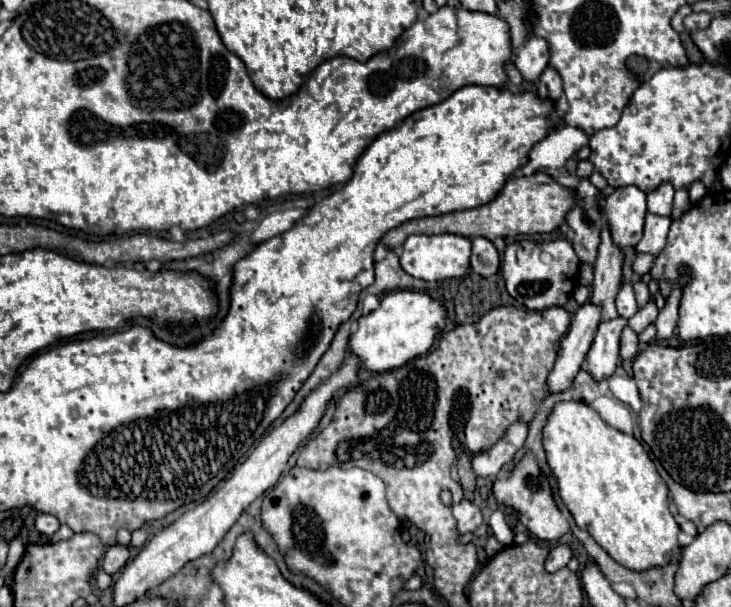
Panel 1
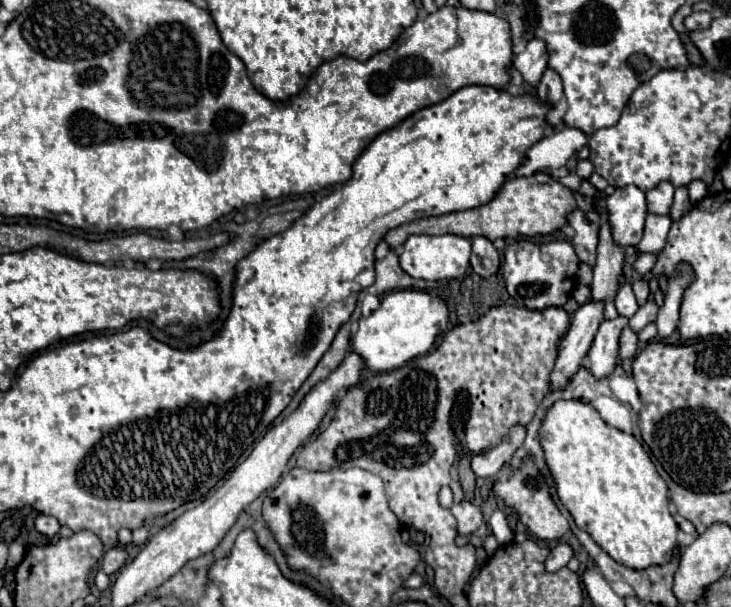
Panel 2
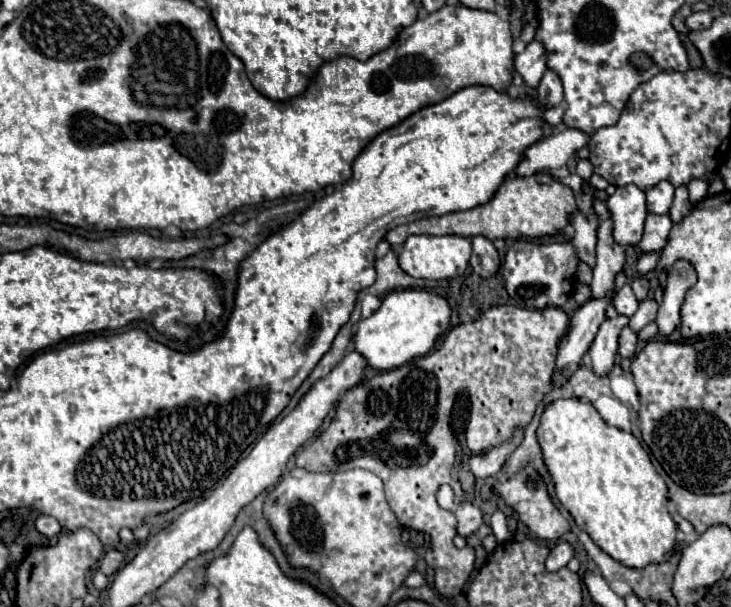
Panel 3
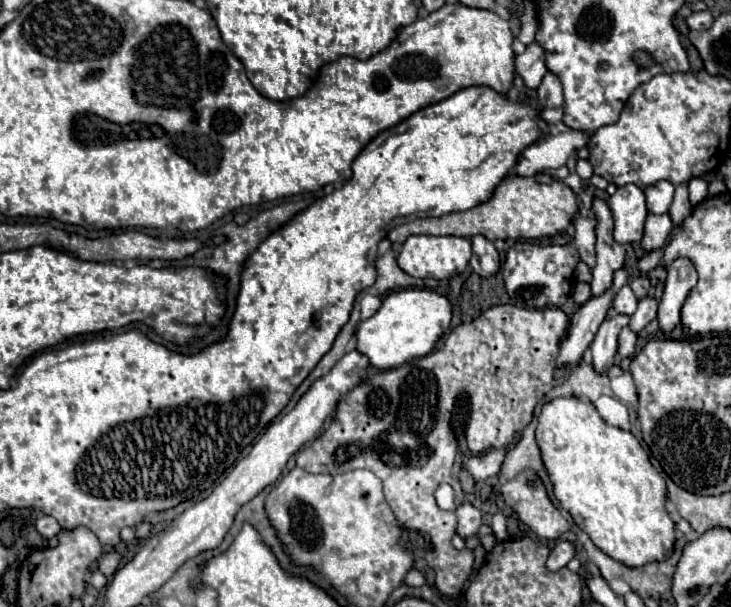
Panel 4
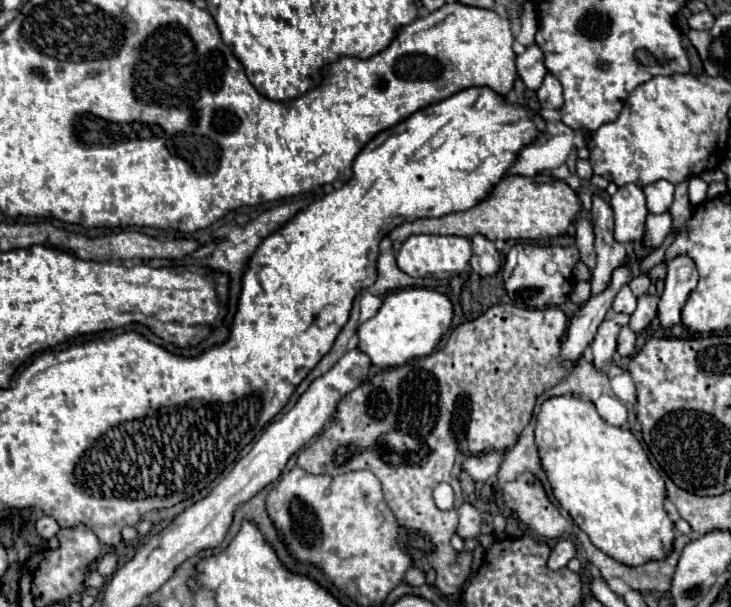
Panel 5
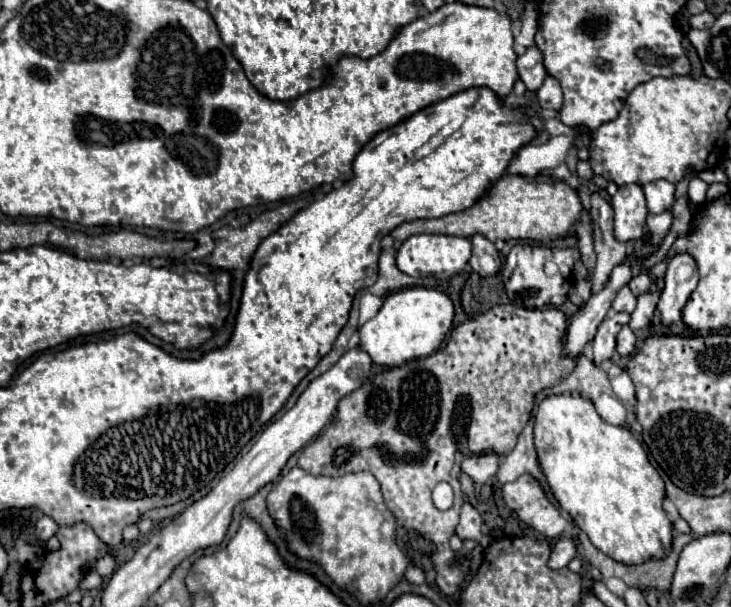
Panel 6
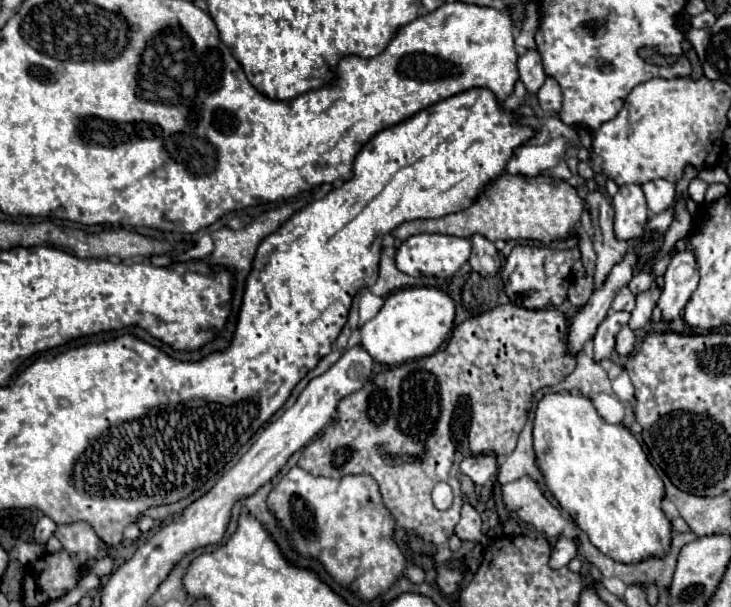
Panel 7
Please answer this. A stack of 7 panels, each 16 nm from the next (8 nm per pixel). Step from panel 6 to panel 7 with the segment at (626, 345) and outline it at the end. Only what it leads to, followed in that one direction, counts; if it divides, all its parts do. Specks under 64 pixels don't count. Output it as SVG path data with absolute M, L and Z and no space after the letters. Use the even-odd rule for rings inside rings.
M624 326L624 328L618 332L618 336L616 336L616 352L618 352L620 356L628 356L628 354L634 350L634 344L636 344L634 332L632 332L628 326Z

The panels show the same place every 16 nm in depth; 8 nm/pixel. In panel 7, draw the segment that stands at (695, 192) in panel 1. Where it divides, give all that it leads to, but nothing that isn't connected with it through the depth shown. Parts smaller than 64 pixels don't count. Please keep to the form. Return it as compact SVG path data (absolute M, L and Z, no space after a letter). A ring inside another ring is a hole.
M694 178L694 180L690 182L690 186L688 186L688 194L690 194L690 198L692 198L696 204L702 204L702 202L704 202L706 188L708 188L706 182L702 182L700 178Z

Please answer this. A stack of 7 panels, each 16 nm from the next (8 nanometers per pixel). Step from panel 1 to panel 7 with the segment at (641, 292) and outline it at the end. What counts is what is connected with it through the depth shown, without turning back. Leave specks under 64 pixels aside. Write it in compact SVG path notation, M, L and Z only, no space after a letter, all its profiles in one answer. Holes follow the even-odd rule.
M638 272L638 274L630 280L628 288L630 288L630 292L632 292L632 294L644 292L644 290L648 290L652 284L656 284L656 282L658 282L658 278L660 278L660 276L652 274L652 272Z

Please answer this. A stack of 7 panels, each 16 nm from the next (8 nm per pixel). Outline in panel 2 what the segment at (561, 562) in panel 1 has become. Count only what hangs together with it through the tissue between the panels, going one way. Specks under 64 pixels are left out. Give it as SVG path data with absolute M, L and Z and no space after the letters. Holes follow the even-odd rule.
M560 542L558 546L554 546L554 548L550 550L550 556L546 558L546 570L548 570L548 572L556 572L556 570L564 568L572 556L574 556L574 552L572 552L570 544Z

